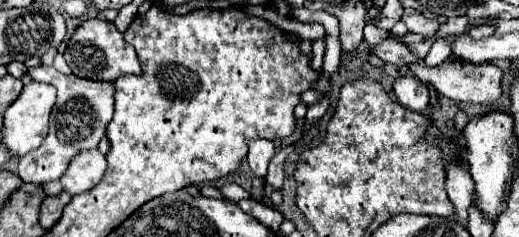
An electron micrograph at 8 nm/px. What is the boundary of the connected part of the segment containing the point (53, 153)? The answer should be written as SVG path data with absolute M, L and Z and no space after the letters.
M39 65L27 69L27 75L33 81L45 81L57 87L57 103L51 113L51 127L47 139L39 145L39 149L29 151L19 159L19 177L25 183L45 185L47 181L59 179L71 157L83 149L95 149L99 139L105 137L105 129L113 115L113 83L99 83L91 79L79 79L75 75L61 75L55 67Z

